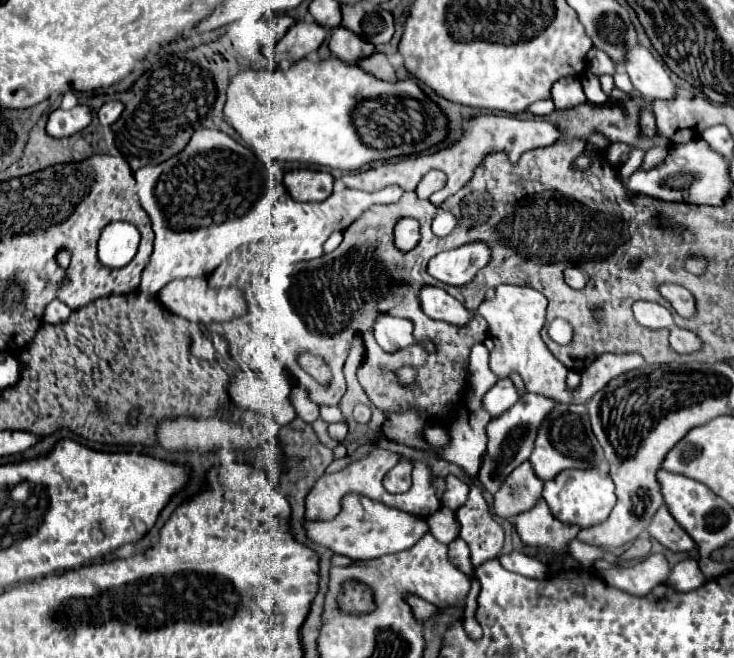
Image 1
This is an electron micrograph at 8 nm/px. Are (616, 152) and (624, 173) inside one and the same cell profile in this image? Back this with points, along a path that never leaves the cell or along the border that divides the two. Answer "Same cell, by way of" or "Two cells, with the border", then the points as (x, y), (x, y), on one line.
Two cells, with the border (618, 167), (627, 162), (632, 147)

